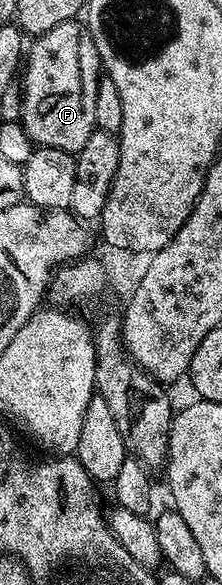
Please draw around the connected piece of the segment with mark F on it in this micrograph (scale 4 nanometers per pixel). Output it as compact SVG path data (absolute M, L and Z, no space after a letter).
M72 20L62 22L49 32L38 35L35 42L30 43L25 54L25 69L21 74L21 89L23 92L23 117L21 119L25 132L30 136L35 146L61 148L65 152L76 155L81 148L85 148L85 140L97 128L95 113L97 112L97 88L101 77L101 63L99 53L93 44L91 34L86 25Z

